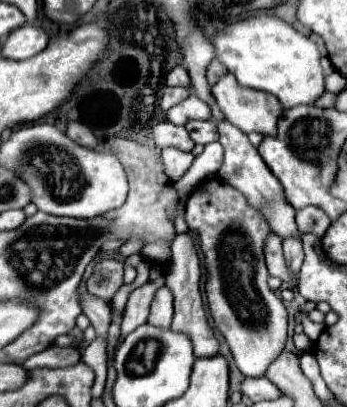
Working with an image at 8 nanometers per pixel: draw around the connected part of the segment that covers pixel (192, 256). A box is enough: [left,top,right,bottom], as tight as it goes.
[166,233,220,357]

